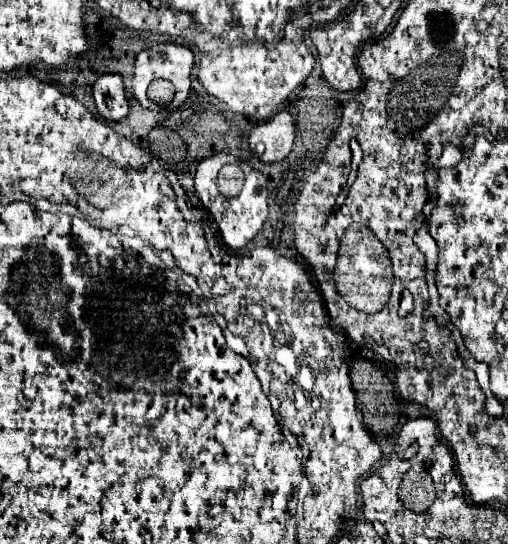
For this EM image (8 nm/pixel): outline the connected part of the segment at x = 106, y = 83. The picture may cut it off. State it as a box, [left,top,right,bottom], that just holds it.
[94,75,130,121]

